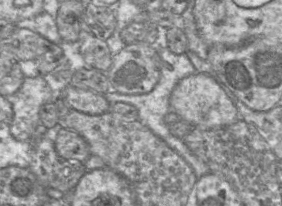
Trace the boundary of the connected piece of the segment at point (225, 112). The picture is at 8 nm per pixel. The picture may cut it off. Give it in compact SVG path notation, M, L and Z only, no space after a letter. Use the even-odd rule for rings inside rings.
M195 72L177 83L170 96L170 107L170 111L178 114L182 120L200 129L220 128L241 120L238 109L217 81L209 75L199 72Z

